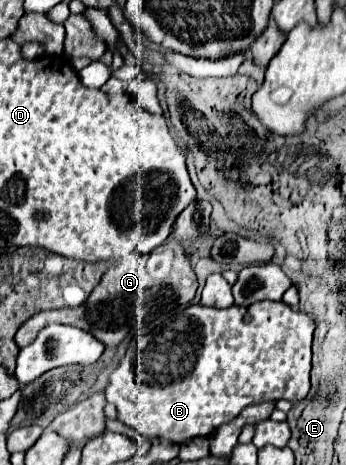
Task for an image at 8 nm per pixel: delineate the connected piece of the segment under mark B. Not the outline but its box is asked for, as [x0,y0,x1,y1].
[106,301,314,443]

